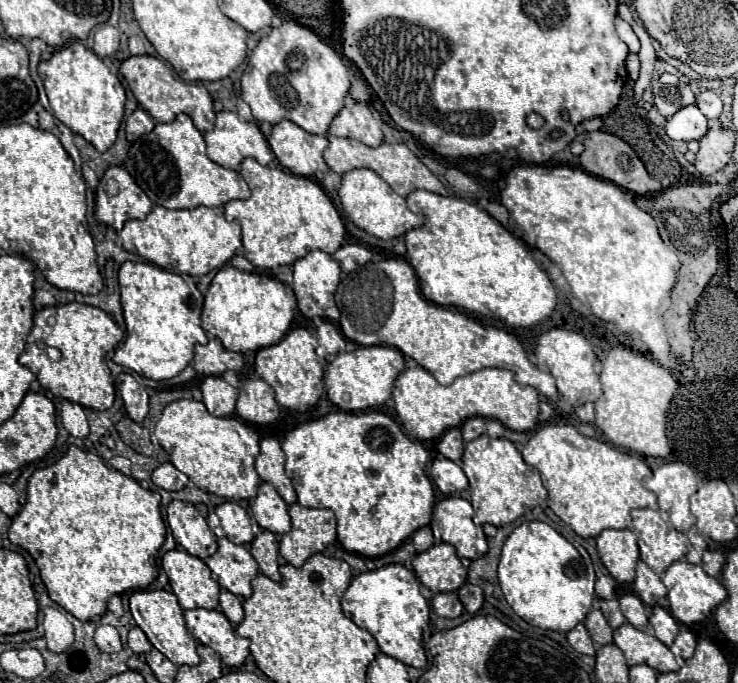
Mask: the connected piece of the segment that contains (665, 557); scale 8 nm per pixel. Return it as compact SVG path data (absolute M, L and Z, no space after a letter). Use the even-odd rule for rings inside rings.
M659 502L655 508L635 508L631 512L633 528L647 550L641 550L643 562L655 572L665 572L673 562L685 558L687 536L661 518Z

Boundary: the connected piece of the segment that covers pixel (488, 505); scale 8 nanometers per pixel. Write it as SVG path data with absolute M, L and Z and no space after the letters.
M483 434L477 440L465 444L463 472L469 478L471 504L475 510L475 520L479 524L511 524L513 520L523 516L525 510L535 508L547 498L547 490L541 482L539 472L523 462L521 452L507 438L489 438L487 434Z

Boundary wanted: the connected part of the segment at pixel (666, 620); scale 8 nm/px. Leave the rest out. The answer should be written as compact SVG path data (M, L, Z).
M655 606L651 610L651 616L649 616L649 624L653 626L655 630L655 636L665 644L665 646L671 646L677 632L679 632L679 624L677 620L661 606Z

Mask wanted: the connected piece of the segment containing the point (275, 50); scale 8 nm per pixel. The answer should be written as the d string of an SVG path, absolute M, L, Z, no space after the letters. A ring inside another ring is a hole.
M287 20L263 36L249 54L247 66L241 76L241 98L249 104L259 122L267 120L277 124L287 118L305 132L323 136L331 120L343 108L343 98L349 92L349 64L315 32L295 20Z

